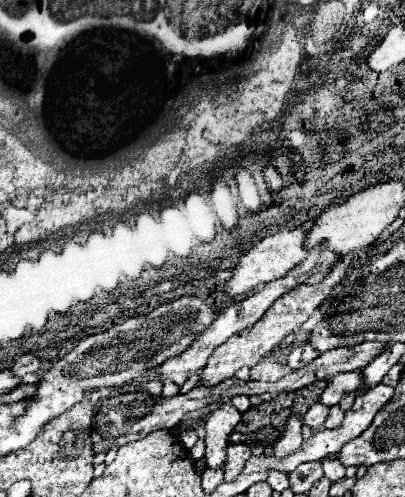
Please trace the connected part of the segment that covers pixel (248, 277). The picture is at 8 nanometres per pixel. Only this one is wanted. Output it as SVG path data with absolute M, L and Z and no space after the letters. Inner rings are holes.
M300 225L296 229L284 229L284 231L278 231L276 235L268 235L268 239L260 239L254 247L250 247L250 251L244 251L242 259L232 271L232 279L226 283L226 293L228 295L248 293L260 283L268 283L278 277L284 277L292 267L296 267L306 259L308 255L304 247L306 233L308 233L308 225Z

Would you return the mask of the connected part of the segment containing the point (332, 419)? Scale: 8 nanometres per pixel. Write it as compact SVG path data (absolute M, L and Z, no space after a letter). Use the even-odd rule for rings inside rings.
M332 405L332 407L330 407L330 415L328 415L328 419L326 419L326 427L328 427L328 429L334 429L336 425L342 423L342 419L344 419L344 411L342 411L338 405Z

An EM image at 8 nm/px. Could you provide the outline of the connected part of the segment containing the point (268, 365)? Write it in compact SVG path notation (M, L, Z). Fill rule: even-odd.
M260 361L256 367L250 369L252 381L278 381L282 379L290 369L286 365L280 365L276 361Z

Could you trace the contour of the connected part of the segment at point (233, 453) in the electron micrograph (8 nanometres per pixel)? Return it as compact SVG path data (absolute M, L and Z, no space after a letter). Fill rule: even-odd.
M238 443L238 445L230 445L228 451L226 451L226 463L224 463L224 473L226 473L226 481L234 481L242 469L244 469L244 463L250 459L250 447L244 445L244 443Z

